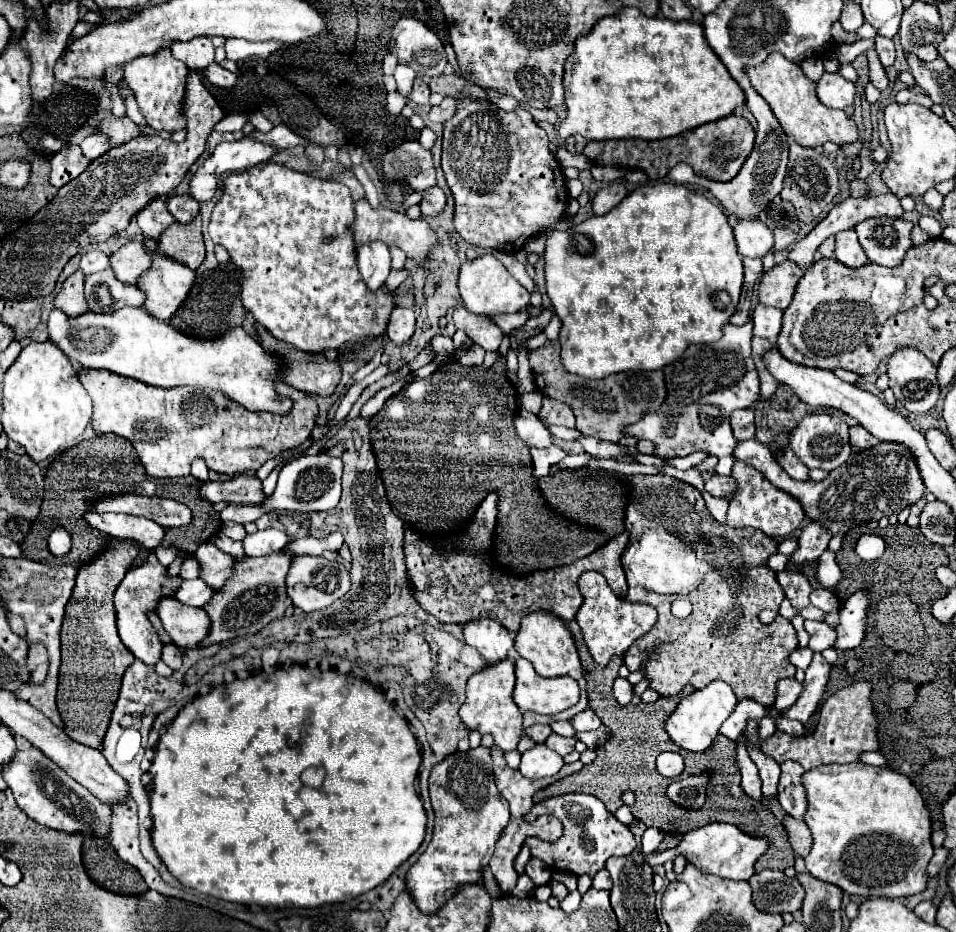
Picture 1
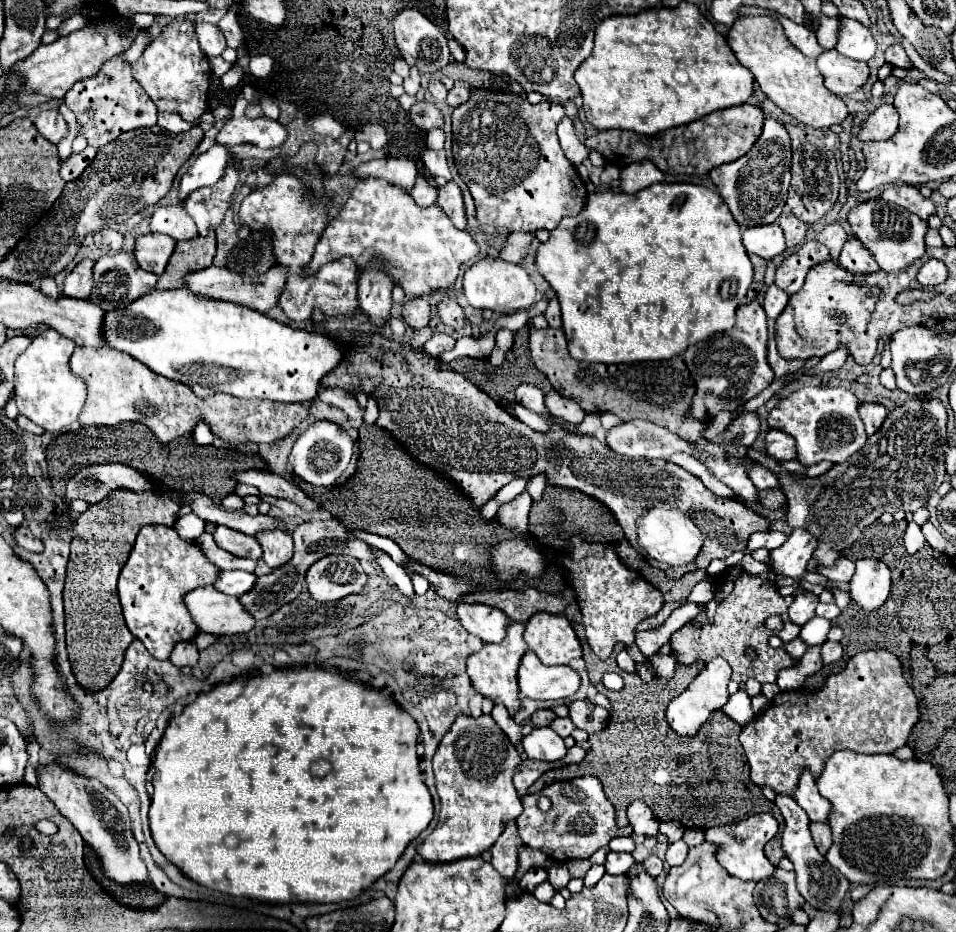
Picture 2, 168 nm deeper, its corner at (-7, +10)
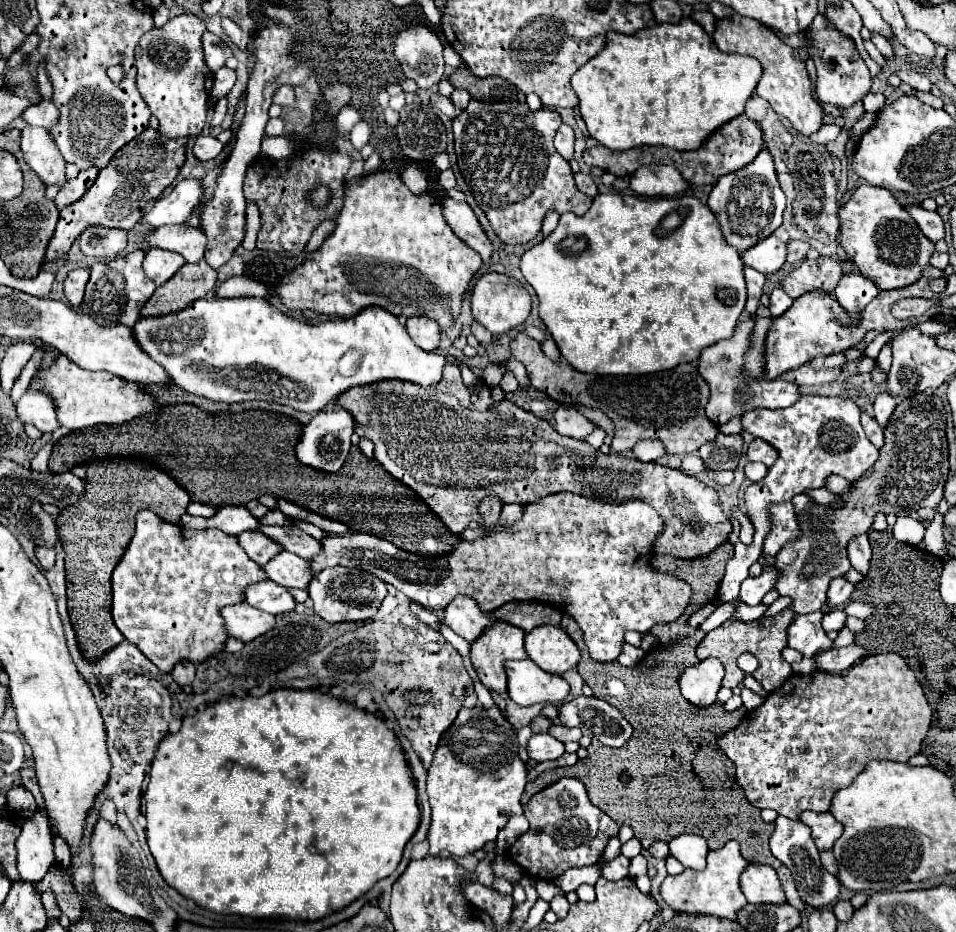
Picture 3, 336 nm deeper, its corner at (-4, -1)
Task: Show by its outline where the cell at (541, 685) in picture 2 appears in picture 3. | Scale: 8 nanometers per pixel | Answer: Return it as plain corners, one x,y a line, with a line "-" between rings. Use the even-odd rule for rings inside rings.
532,659
508,661
508,697
520,707
536,703
562,703
570,695
570,685
564,677
542,671

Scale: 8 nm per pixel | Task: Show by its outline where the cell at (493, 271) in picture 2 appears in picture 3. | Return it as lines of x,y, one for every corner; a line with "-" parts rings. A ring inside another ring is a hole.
502,273
482,275
472,289
472,315
478,323
482,323
494,335
502,335
522,325
530,315
530,307
532,307
532,297
526,291
526,287
518,279

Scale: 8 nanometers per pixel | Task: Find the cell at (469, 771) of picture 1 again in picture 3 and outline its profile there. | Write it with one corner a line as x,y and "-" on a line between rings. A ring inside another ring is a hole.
498,705
492,709
474,707
474,709
460,709
456,721
448,727
448,731
442,735
440,745
434,753
434,761
428,769
428,797
432,807
432,825
428,831
428,843
430,843
430,855
438,857
442,851
446,851
452,857
466,857
478,849
482,849
486,843
496,841
498,831
508,823
512,815
522,813
520,797
526,785
526,767
522,759
518,757
518,739
512,725
506,721
506,717
500,713

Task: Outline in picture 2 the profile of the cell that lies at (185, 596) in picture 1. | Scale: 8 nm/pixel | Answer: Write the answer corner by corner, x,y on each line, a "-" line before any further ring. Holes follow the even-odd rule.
223,570
221,572
221,578
215,582
215,588
221,590
223,594
229,594
229,596
243,596
247,594
257,582
257,576
251,574
251,572
245,572
245,570

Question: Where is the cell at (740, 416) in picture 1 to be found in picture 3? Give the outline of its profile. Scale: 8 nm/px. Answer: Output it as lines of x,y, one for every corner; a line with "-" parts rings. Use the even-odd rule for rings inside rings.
718,433
712,443
700,447
700,457
714,471
724,469
734,471
738,467
742,449
744,449
744,437
740,433
738,435

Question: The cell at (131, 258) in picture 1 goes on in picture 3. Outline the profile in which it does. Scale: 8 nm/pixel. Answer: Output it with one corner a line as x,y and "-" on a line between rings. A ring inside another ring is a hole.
148,249
144,257
144,273
156,283
164,285
186,261
178,253
170,253
166,249

